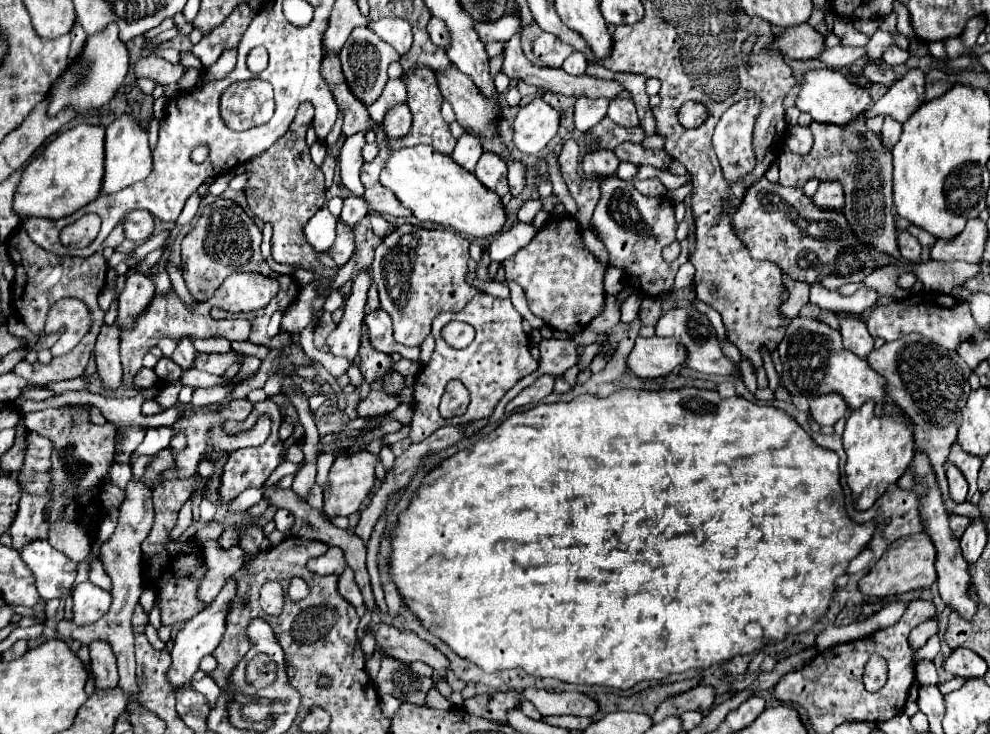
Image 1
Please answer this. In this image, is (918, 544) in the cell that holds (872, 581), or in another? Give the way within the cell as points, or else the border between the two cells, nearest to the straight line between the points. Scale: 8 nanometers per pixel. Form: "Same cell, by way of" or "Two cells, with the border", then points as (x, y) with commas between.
Same cell, by way of (887, 575)

